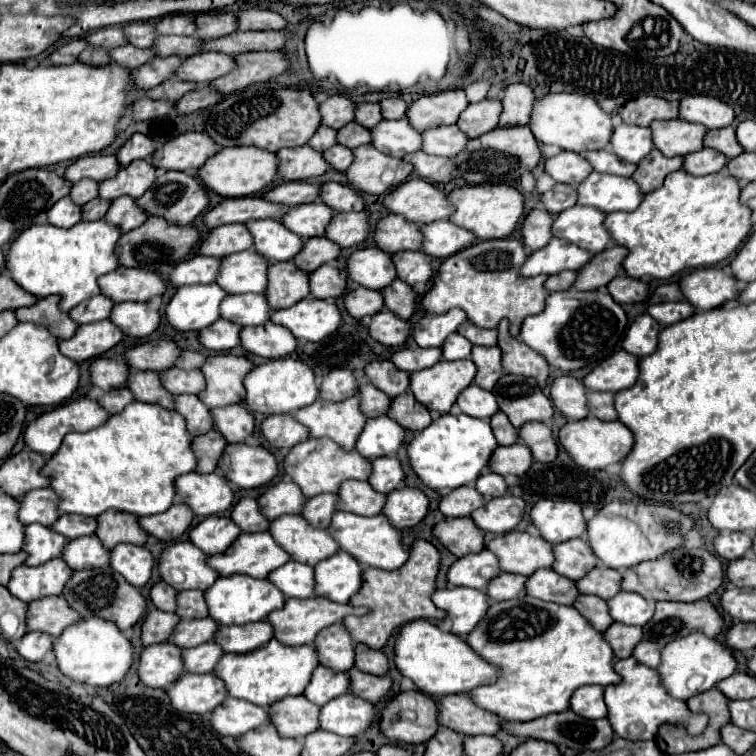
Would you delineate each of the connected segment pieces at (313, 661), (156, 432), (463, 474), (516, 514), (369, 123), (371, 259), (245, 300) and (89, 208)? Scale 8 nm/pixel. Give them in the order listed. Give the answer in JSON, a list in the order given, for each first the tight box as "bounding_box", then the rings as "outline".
[{"bounding_box":[215,640,319,708],"outline":[[[269,640],[259,650],[247,654],[225,654],[215,674],[225,682],[229,696],[243,698],[257,706],[267,708],[275,704],[275,700],[283,700],[285,696],[299,696],[305,692],[311,682],[311,672],[319,666],[319,656],[315,656],[315,646],[287,646],[279,644],[279,640]]]},{"bounding_box":[43,402,197,518],"outline":[[[131,402],[103,426],[85,434],[67,434],[43,474],[51,478],[51,488],[61,496],[61,512],[93,518],[111,508],[137,516],[161,514],[175,502],[175,480],[197,468],[191,444],[193,438],[179,412],[159,408],[159,404]]]},{"bounding_box":[407,414,499,492],"outline":[[[441,414],[431,422],[431,426],[415,434],[407,448],[407,454],[413,470],[425,486],[437,492],[449,492],[459,486],[473,484],[479,478],[479,474],[487,470],[497,446],[499,444],[487,420],[471,418],[467,414]]]},{"bounding_box":[471,496,525,534],"outline":[[[515,496],[493,498],[483,508],[471,514],[475,524],[483,532],[493,534],[507,534],[515,530],[515,526],[523,520],[523,516],[525,516],[525,500]]]},{"bounding_box":[355,104,383,128],"outline":[[[357,104],[357,110],[355,110],[357,124],[361,124],[365,128],[375,128],[375,124],[379,124],[379,120],[383,120],[379,104]]]},{"bounding_box":[347,248,397,290],"outline":[[[361,248],[349,258],[347,276],[365,288],[381,290],[397,278],[397,272],[389,252],[381,248]]]},{"bounding_box":[221,294,271,326],"outline":[[[265,294],[227,296],[221,304],[221,316],[241,326],[255,326],[271,320],[271,308]]]},{"bounding_box":[83,198,111,220],"outline":[[[95,198],[83,206],[83,220],[101,220],[107,214],[107,208],[111,206],[111,200]]]}]

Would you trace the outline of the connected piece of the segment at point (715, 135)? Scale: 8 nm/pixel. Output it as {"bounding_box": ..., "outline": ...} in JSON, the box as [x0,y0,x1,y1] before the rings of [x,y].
{"bounding_box":[705,126,743,158],"outline":[[[731,126],[709,130],[707,136],[705,136],[705,146],[723,152],[727,158],[735,158],[735,156],[739,156],[743,152],[741,144],[737,142],[735,128],[731,128]]]}

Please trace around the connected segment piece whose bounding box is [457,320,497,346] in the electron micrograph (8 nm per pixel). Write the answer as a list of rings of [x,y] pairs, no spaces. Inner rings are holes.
[[[469,320],[463,322],[457,330],[459,334],[463,334],[465,338],[469,338],[475,346],[497,346],[497,332],[495,330],[487,330],[487,328],[479,328],[475,324],[471,324]]]

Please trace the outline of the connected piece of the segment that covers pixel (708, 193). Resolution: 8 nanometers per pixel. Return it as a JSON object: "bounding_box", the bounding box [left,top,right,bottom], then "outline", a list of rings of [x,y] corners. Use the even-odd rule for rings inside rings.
{"bounding_box":[607,170,751,280],"outline":[[[685,170],[671,172],[659,190],[645,194],[643,202],[633,212],[615,212],[607,216],[607,230],[615,236],[615,242],[629,250],[629,256],[623,262],[623,268],[633,278],[659,278],[667,280],[681,272],[713,266],[729,256],[733,256],[751,234],[751,208],[739,202],[739,180],[729,176],[727,170],[709,176],[691,176]]]}

